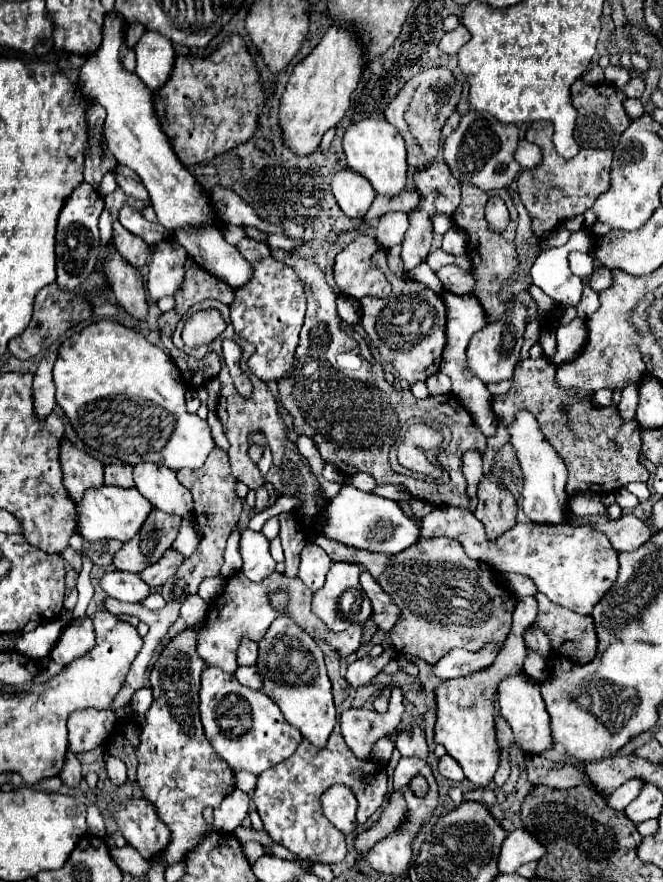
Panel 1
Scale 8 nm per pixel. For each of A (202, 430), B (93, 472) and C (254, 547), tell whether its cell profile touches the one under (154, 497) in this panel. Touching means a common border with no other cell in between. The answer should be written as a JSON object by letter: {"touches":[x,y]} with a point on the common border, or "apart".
{"A":{"touches":[157,464]},"B":"apart","C":"apart"}

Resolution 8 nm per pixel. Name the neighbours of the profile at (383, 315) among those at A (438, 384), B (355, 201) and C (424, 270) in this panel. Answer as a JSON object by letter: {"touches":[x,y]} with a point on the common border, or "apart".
{"A":{"touches":[431,375]},"B":"apart","C":{"touches":[424,284]}}

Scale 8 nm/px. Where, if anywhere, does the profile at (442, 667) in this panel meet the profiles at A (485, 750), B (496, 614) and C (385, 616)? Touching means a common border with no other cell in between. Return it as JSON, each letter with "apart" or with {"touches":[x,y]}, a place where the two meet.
{"A":{"touches":[474,672]},"B":{"touches":[467,650]},"C":"apart"}

